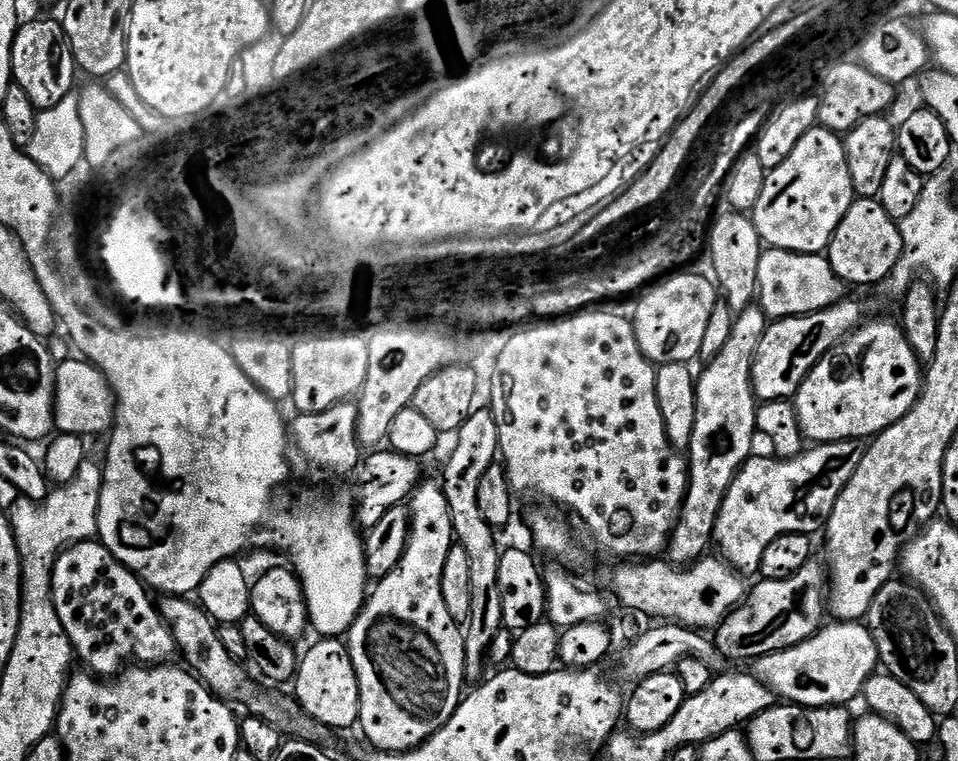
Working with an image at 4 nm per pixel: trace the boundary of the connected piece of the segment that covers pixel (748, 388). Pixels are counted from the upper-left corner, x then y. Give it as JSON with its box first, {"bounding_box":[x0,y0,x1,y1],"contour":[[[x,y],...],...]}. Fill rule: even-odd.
{"bounding_box":[666,306,769,566],"contour":[[[753,306],[735,313],[730,330],[730,338],[726,338],[726,346],[718,350],[713,360],[703,366],[704,373],[696,376],[696,421],[694,434],[690,438],[687,452],[688,462],[688,493],[680,511],[676,528],[668,540],[666,556],[671,563],[677,566],[687,566],[696,563],[705,555],[707,548],[713,547],[712,531],[718,522],[718,514],[722,510],[722,502],[740,472],[740,468],[753,455],[752,439],[757,439],[756,410],[758,401],[756,391],[752,389],[752,367],[754,358],[758,354],[758,346],[766,334],[769,319],[758,306]]]}

